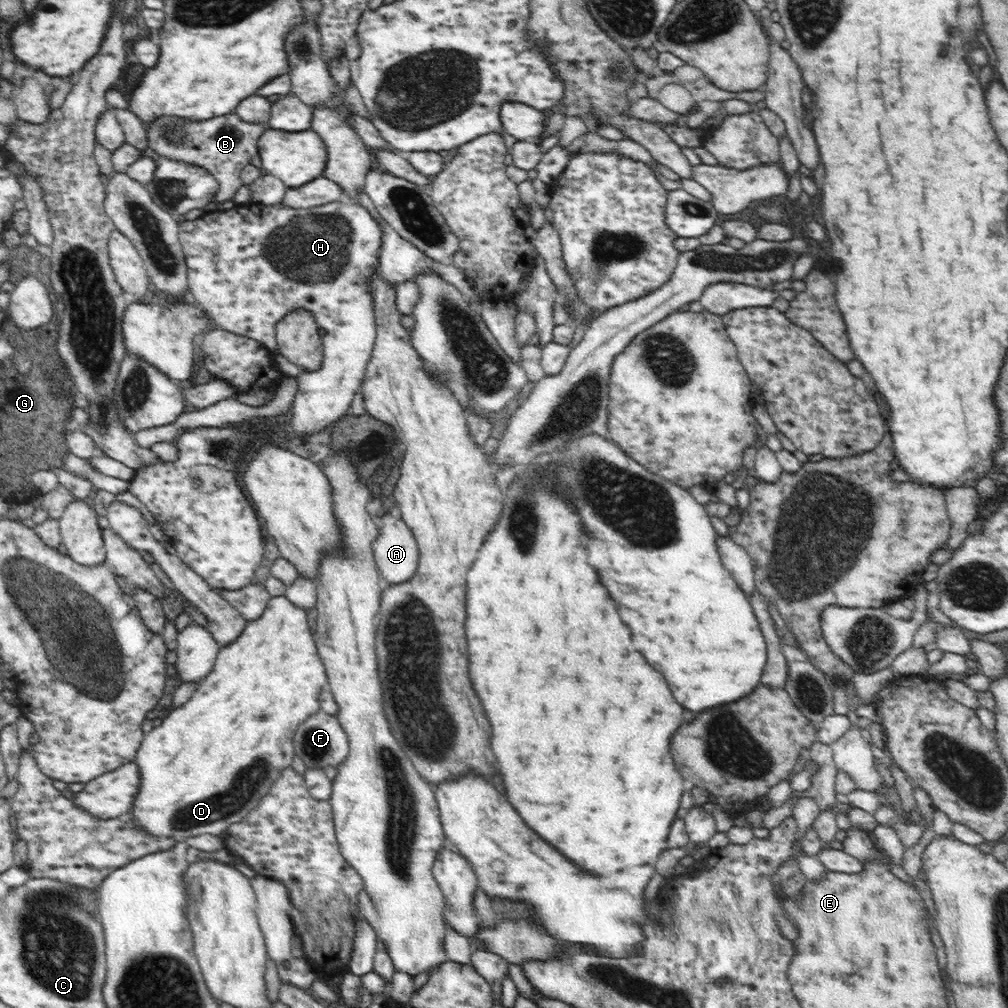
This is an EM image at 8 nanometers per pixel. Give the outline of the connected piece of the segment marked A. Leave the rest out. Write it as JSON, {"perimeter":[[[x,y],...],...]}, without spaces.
{"perimeter":[[[390,514],[377,520],[379,533],[372,543],[376,566],[390,585],[415,575],[419,550],[413,532],[400,518]]]}

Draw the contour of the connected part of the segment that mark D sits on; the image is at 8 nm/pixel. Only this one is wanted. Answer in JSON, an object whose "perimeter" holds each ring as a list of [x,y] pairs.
{"perimeter":[[[284,595],[272,597],[266,605],[266,611],[262,616],[258,620],[247,621],[242,634],[232,644],[220,647],[212,670],[200,680],[198,688],[189,693],[188,699],[180,706],[174,707],[172,712],[163,718],[160,726],[155,726],[144,734],[144,740],[142,740],[134,760],[138,765],[141,779],[138,792],[133,800],[134,808],[130,814],[132,817],[136,817],[134,823],[148,835],[176,839],[177,842],[204,834],[223,836],[228,827],[240,822],[248,815],[248,812],[260,804],[260,799],[268,794],[269,788],[275,783],[275,780],[280,778],[286,768],[290,768],[295,755],[293,736],[296,729],[312,713],[320,710],[319,694],[322,689],[328,688],[329,682],[313,634],[310,633],[308,627],[306,611],[296,607]]]}

